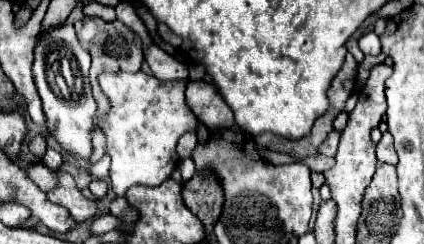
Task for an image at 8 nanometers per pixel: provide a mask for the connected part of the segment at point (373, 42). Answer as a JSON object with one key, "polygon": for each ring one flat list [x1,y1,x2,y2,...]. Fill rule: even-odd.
{"polygon":[[369,32,359,40,359,48,363,54,381,54,381,40,375,32]]}

